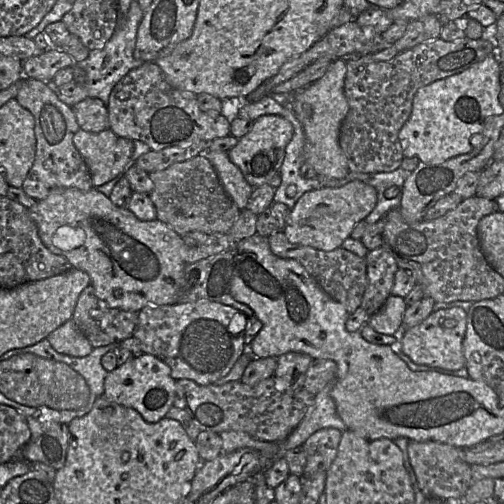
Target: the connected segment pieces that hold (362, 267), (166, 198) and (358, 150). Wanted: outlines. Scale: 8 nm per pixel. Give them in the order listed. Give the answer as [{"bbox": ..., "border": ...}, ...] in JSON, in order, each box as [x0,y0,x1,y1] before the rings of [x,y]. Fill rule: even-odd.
[{"bbox":[268,231,368,314],"border":[[[283,231],[273,233],[268,237],[271,251],[278,257],[295,259],[317,281],[320,287],[334,300],[341,303],[346,311],[353,314],[362,303],[363,295],[368,286],[367,263],[365,257],[344,249],[336,248],[323,251],[311,246],[291,243]]]},{"bbox":[149,155,241,236],"border":[[[203,155],[151,172],[149,177],[154,184],[149,197],[155,205],[157,219],[181,236],[193,231],[228,233],[241,213],[225,191],[212,163]]]},{"bbox":[339,37,495,173],"border":[[[464,37],[455,41],[437,38],[407,51],[399,52],[398,55],[388,61],[373,60],[371,55],[363,55],[357,59],[348,60],[346,62],[347,72],[344,92],[349,104],[349,112],[341,126],[339,143],[350,171],[380,173],[392,172],[399,168],[404,159],[399,132],[411,115],[416,92],[423,86],[459,74],[483,61],[489,55],[495,54],[495,47],[492,41],[481,38]]]}]

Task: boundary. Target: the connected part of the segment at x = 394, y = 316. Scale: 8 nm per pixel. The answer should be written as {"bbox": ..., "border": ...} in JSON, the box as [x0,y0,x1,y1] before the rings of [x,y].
{"bbox":[368,294,406,335],"border":[[[391,294],[382,308],[370,317],[368,324],[380,334],[399,335],[406,308],[404,298]]]}

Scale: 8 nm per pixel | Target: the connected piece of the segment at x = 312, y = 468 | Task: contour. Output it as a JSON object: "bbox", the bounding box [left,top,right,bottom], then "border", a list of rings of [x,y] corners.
{"bbox":[301,428,342,480],"border":[[[324,428],[313,433],[302,445],[306,453],[306,464],[301,478],[302,480],[311,478],[318,471],[328,471],[332,465],[337,452],[338,446],[342,437],[342,431],[336,428]]]}

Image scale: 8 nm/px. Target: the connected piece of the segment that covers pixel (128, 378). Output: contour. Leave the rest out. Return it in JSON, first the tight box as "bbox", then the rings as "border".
{"bbox":[103,353,175,423],"border":[[[143,353],[108,372],[103,396],[111,402],[135,409],[146,422],[156,423],[165,418],[174,406],[175,382],[171,377],[171,368],[165,362],[154,355]]]}

